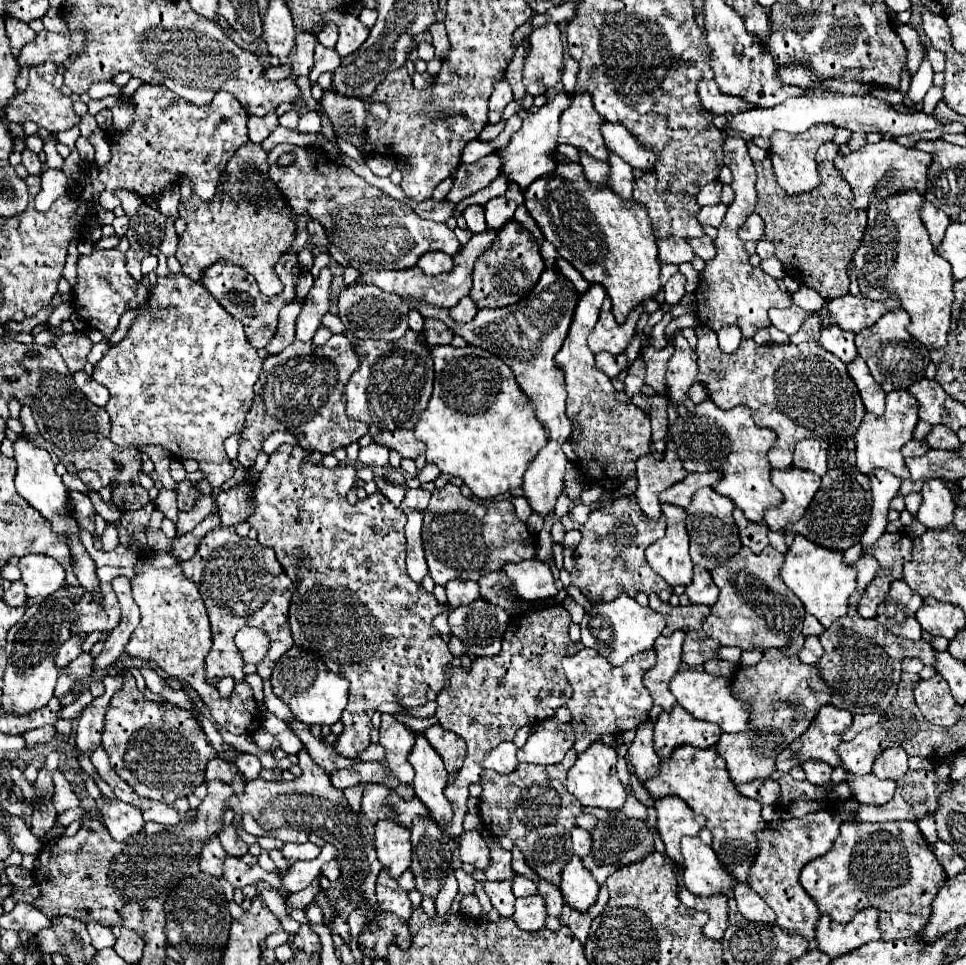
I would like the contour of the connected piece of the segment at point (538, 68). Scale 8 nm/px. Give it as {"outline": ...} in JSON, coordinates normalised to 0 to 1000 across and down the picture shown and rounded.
{"outline":[[[566,23],[562,29],[552,31],[548,41],[550,54],[548,66],[543,66],[546,95],[550,99],[558,99],[575,91],[581,83],[583,44],[575,23]]]}

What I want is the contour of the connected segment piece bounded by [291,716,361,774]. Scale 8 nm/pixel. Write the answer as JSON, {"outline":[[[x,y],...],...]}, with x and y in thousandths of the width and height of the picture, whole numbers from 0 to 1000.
{"outline":[[[305,742],[301,744],[301,750],[303,750],[303,754],[307,754],[307,763],[312,765],[312,769],[316,769],[320,783],[328,790],[328,794],[332,794],[336,798],[336,802],[345,802],[349,796],[363,796],[370,790],[374,790],[370,785],[367,788],[355,788],[351,783],[345,783],[345,773],[336,771],[334,767],[324,765],[322,759],[320,759],[320,752],[310,748]]]}

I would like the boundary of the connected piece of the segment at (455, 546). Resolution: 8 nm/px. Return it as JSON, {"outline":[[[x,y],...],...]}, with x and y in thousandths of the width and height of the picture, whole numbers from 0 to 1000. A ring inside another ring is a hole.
{"outline":[[[463,502],[446,510],[444,524],[438,533],[438,568],[444,595],[450,605],[461,607],[465,601],[496,601],[504,593],[514,593],[523,582],[541,582],[554,576],[554,553],[533,533],[529,520],[512,518],[502,524],[481,516],[475,504]]]}

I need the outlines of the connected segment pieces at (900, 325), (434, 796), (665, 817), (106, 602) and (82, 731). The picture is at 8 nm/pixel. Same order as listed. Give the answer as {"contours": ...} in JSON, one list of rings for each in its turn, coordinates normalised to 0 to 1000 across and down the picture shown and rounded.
{"contours":[[[[924,321],[918,323],[918,327],[914,327],[902,340],[895,340],[889,346],[885,346],[885,359],[889,363],[889,369],[898,375],[902,390],[914,400],[916,406],[924,406],[927,402],[941,402],[945,396],[958,390],[958,381],[964,375],[962,363],[955,356],[951,356],[951,352],[941,348],[939,336],[941,336],[939,323]]],[[[432,761],[430,775],[423,781],[423,790],[430,796],[430,825],[444,837],[446,848],[452,852],[452,856],[457,860],[463,860],[469,848],[467,831],[459,823],[459,815],[463,812],[465,802],[438,761]]],[[[690,825],[678,831],[680,837],[680,858],[684,870],[688,873],[690,887],[705,897],[707,887],[703,881],[703,873],[707,866],[724,866],[726,858],[730,858],[730,848],[715,841],[715,837],[701,825]]],[[[113,603],[105,605],[107,611],[107,628],[101,629],[96,626],[95,616],[87,615],[83,623],[78,626],[78,649],[76,655],[78,657],[92,657],[98,653],[107,653],[107,655],[115,655],[119,649],[123,649],[125,645],[125,632],[123,632],[123,624],[119,622],[117,609]]],[[[107,703],[107,711],[109,717],[102,723],[96,723],[96,727],[86,736],[82,750],[80,750],[80,779],[84,783],[92,783],[94,775],[105,773],[105,754],[107,754],[107,742],[113,730],[113,723],[117,721],[119,715],[123,715],[127,711],[127,703]]]]}

